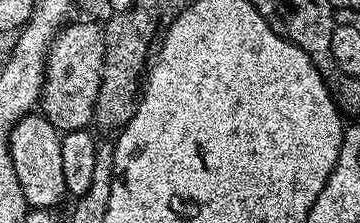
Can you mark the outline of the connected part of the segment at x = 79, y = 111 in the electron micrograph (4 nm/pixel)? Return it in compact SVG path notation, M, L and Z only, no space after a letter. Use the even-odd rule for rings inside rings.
M89 18L83 21L83 24L71 22L59 31L46 59L40 112L59 133L89 129L94 124L96 99L103 81L106 34L99 21Z

